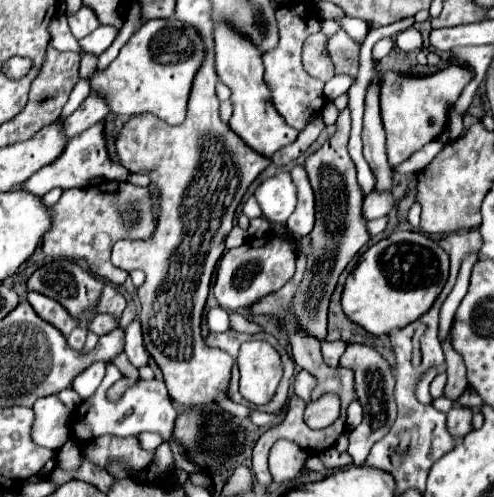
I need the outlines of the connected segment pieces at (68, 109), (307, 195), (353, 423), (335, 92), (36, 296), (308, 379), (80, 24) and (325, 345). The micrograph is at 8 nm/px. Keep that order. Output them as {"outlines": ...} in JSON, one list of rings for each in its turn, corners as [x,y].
{"outlines":[[[[80,78],[78,80],[78,84],[74,86],[74,90],[72,90],[72,94],[70,94],[70,100],[68,100],[68,104],[64,106],[64,110],[62,110],[62,116],[66,118],[66,116],[70,116],[80,104],[82,104],[82,100],[86,98],[90,94],[90,80],[86,80],[86,78]]],[[[296,166],[290,174],[294,184],[298,186],[298,206],[294,214],[288,218],[286,228],[298,236],[306,236],[314,228],[314,192],[310,188],[304,166]]],[[[354,398],[352,402],[350,402],[350,406],[348,406],[348,428],[356,428],[360,422],[362,422],[362,406],[360,406],[360,402],[358,402],[358,398]]],[[[336,74],[336,76],[324,86],[324,96],[326,96],[328,100],[334,100],[334,98],[346,93],[351,85],[352,78],[349,75],[340,74],[340,76],[338,76],[338,74]]],[[[28,292],[26,300],[28,300],[28,304],[34,308],[34,312],[40,318],[48,320],[50,324],[54,324],[64,336],[68,336],[76,328],[74,318],[58,302],[50,300],[48,296],[42,296],[40,292]]],[[[302,374],[302,376],[296,376],[294,378],[294,394],[302,400],[310,400],[310,394],[314,390],[314,384],[316,384],[316,378],[310,376],[310,374]]],[[[82,6],[74,14],[66,14],[66,18],[68,18],[68,26],[70,26],[76,40],[86,38],[90,32],[94,32],[100,26],[94,12],[90,12],[90,8],[86,8],[86,6]]],[[[342,340],[322,342],[322,356],[324,356],[324,362],[328,366],[338,366],[338,360],[340,360],[344,350],[346,350],[346,342],[342,342]]]]}

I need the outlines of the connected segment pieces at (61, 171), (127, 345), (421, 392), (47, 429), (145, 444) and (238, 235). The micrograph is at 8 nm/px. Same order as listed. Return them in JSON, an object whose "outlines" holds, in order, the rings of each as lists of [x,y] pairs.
{"outlines":[[[[100,120],[100,124],[96,124],[94,128],[82,132],[82,136],[74,136],[74,140],[70,140],[68,146],[66,146],[66,150],[62,152],[62,156],[60,156],[56,162],[52,162],[52,164],[40,168],[30,180],[24,182],[24,188],[26,188],[28,192],[34,192],[36,196],[44,196],[46,192],[50,192],[52,188],[58,188],[58,186],[60,186],[62,190],[66,190],[66,188],[82,188],[82,186],[90,184],[92,180],[96,180],[96,178],[100,178],[100,176],[104,176],[104,178],[108,178],[108,180],[118,180],[118,182],[122,182],[122,180],[128,178],[128,174],[130,174],[130,172],[128,172],[122,164],[118,164],[118,162],[114,162],[114,160],[110,158],[108,148],[106,148],[104,120]]],[[[132,320],[126,328],[124,328],[124,352],[128,356],[128,360],[140,368],[148,362],[148,352],[144,348],[142,342],[142,330],[140,330],[140,322]]],[[[431,368],[426,371],[421,378],[419,379],[416,386],[416,397],[417,399],[424,404],[432,404],[433,398],[430,396],[429,386],[434,377],[438,374],[436,368]]],[[[46,396],[34,404],[34,426],[32,426],[32,440],[38,446],[46,446],[50,450],[62,448],[70,440],[68,422],[72,412],[56,398]]],[[[144,432],[144,434],[140,434],[140,436],[138,436],[138,442],[142,444],[142,448],[144,448],[144,450],[148,450],[148,452],[154,452],[154,450],[158,448],[158,444],[162,442],[162,438],[160,438],[158,434],[154,436],[152,432]]],[[[238,224],[230,230],[230,234],[226,236],[226,250],[230,248],[236,248],[236,246],[242,246],[246,240],[246,230],[242,230]]]]}

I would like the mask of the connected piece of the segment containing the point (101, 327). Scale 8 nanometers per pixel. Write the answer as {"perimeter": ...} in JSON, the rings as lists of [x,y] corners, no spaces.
{"perimeter":[[[100,314],[100,316],[96,316],[96,318],[92,320],[90,330],[96,332],[98,336],[102,336],[102,334],[106,334],[106,332],[112,332],[112,330],[118,328],[118,326],[120,326],[118,318],[114,318],[114,316],[110,316],[110,314]]]}

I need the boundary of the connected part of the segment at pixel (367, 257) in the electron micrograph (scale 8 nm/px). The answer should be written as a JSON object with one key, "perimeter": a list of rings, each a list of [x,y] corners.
{"perimeter":[[[398,230],[392,236],[380,240],[372,248],[368,248],[360,256],[356,270],[346,278],[346,286],[342,292],[344,314],[352,322],[356,322],[358,326],[362,326],[364,330],[368,330],[370,334],[376,334],[376,336],[388,334],[394,328],[408,326],[432,308],[434,300],[438,298],[438,294],[442,292],[442,288],[448,280],[448,272],[450,272],[450,258],[438,242],[422,236],[422,232],[400,232]]]}

